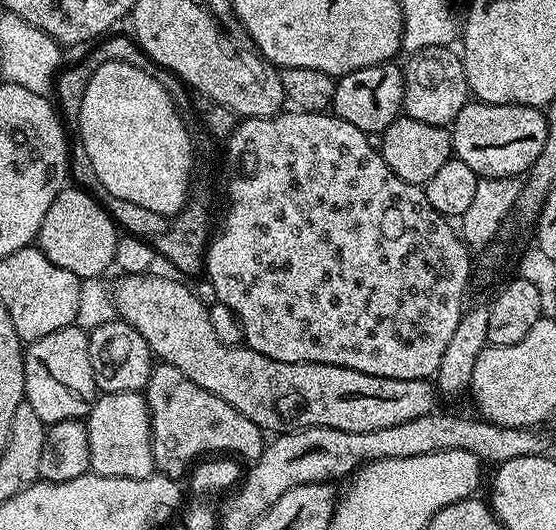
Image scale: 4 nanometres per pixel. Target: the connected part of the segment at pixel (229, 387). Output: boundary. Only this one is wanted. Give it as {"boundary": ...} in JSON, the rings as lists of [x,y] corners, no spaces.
{"boundary":[[[150,273],[147,275],[121,275],[120,278],[118,278],[118,283],[116,284],[114,282],[112,284],[113,306],[116,314],[119,316],[120,322],[130,323],[130,325],[141,334],[143,341],[147,341],[149,350],[153,352],[154,356],[156,356],[160,362],[175,365],[175,369],[179,369],[179,373],[183,373],[188,379],[195,381],[195,385],[199,385],[199,389],[207,389],[207,393],[215,393],[215,397],[223,397],[223,401],[227,401],[227,405],[239,409],[239,413],[243,413],[243,417],[255,421],[255,425],[260,427],[262,432],[284,433],[286,431],[301,431],[304,427],[326,427],[327,429],[343,429],[343,433],[371,433],[375,429],[391,429],[391,425],[403,425],[403,421],[415,421],[415,417],[431,415],[438,410],[437,399],[439,399],[439,392],[437,387],[428,379],[375,377],[371,373],[359,373],[359,369],[343,369],[339,365],[271,361],[271,357],[263,357],[263,353],[255,353],[255,349],[244,345],[228,347],[228,345],[217,336],[217,327],[213,324],[213,319],[209,316],[209,311],[205,308],[204,301],[185,284],[188,282],[182,281],[177,277],[164,279],[163,276],[157,274],[158,273]]]}

